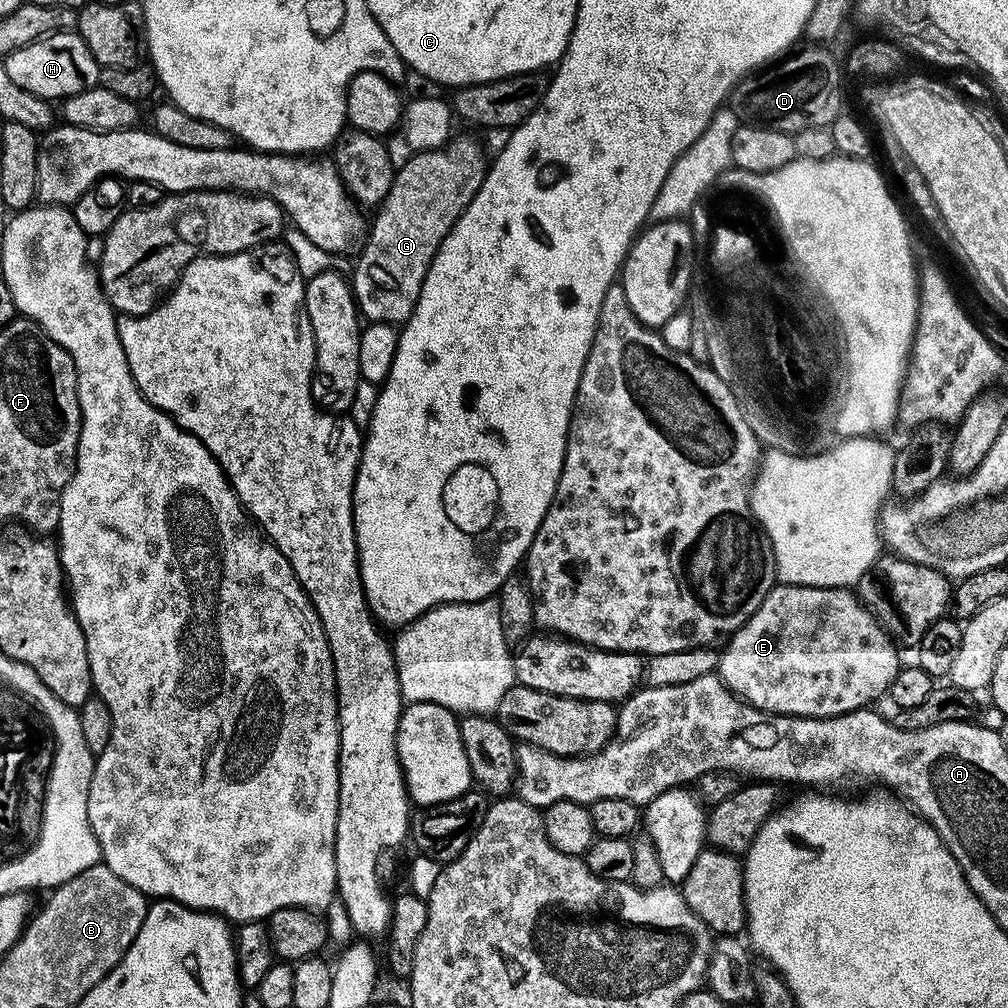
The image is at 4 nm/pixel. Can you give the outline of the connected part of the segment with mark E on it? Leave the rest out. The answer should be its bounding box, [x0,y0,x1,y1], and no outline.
[718,583,902,718]

